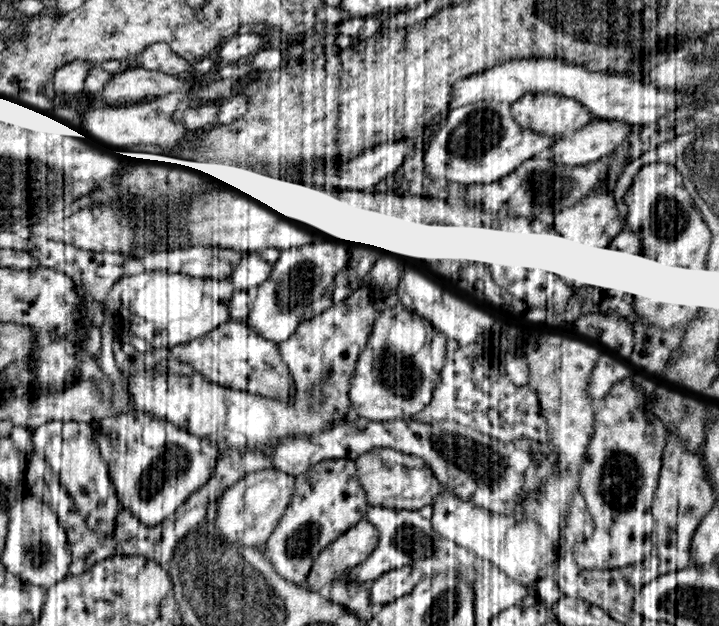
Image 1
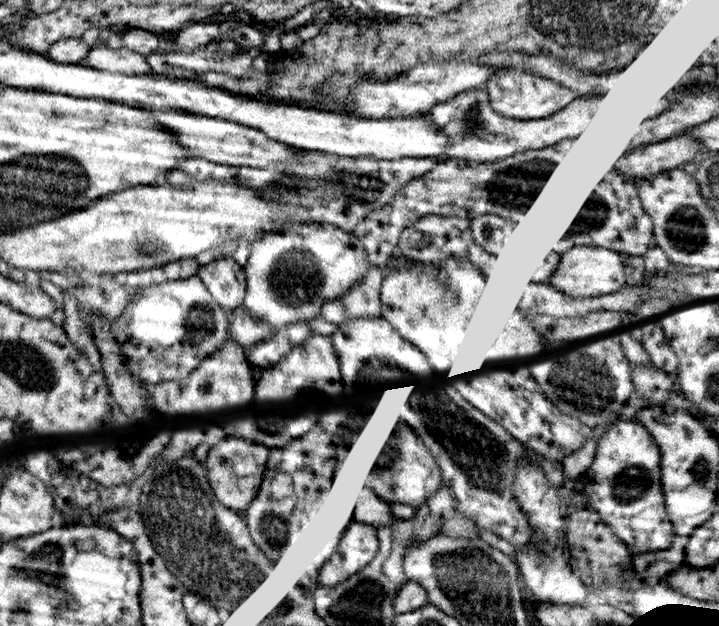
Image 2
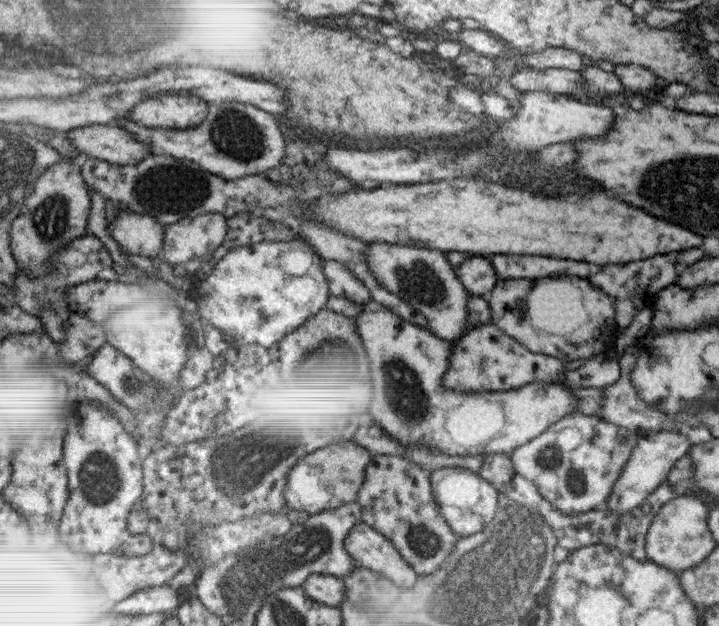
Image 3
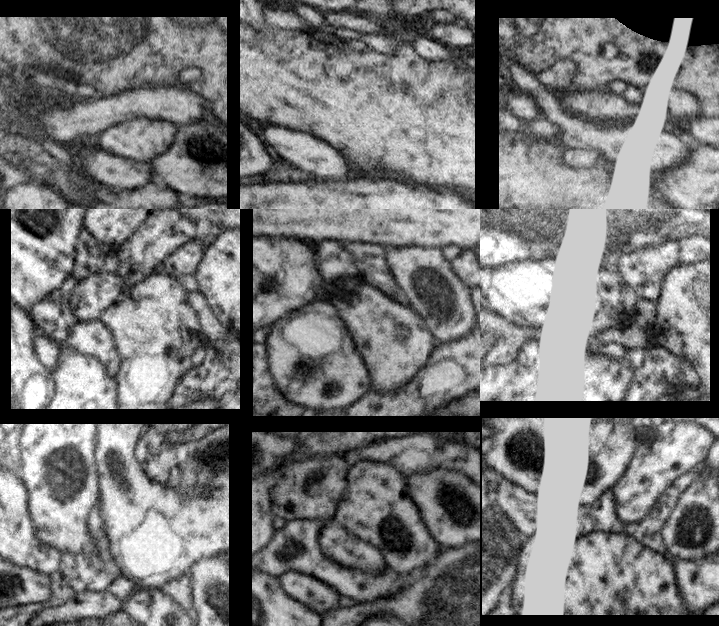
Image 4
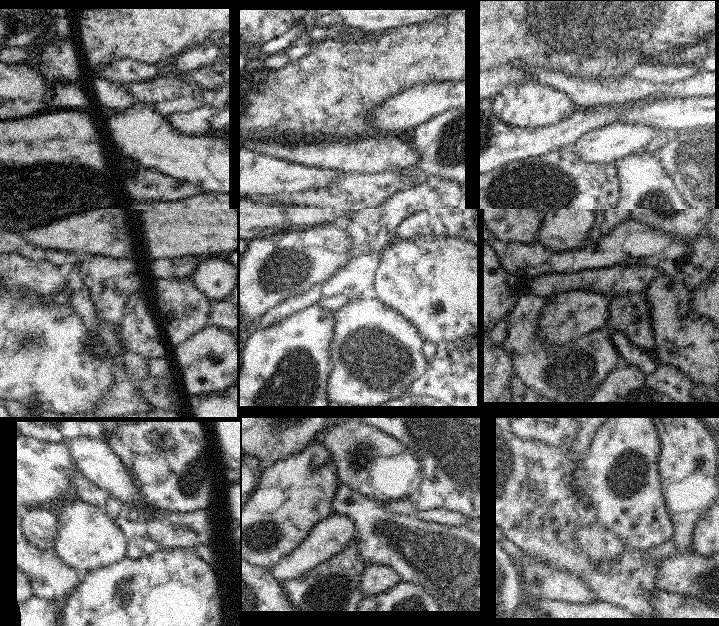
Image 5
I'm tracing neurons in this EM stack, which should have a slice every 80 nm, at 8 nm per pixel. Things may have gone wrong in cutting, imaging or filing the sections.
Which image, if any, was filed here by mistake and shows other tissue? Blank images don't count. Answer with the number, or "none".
none

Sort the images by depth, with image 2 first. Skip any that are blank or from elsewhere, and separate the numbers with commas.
2, 5, 3, 1, 4

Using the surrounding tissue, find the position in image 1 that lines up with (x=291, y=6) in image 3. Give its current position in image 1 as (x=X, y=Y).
(x=426, y=0)

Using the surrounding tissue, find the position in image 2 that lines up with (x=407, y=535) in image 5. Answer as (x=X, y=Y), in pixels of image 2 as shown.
(x=434, y=549)

